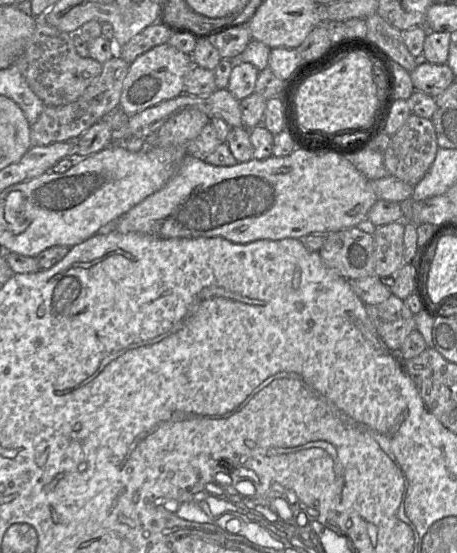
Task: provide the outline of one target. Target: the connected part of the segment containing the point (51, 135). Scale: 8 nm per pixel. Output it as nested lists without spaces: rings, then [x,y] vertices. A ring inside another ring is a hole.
[[[118,54],[106,61],[101,74],[74,102],[61,106],[46,106],[37,121],[30,126],[32,146],[46,146],[55,142],[75,141],[104,115],[119,107],[123,83],[130,64]]]

